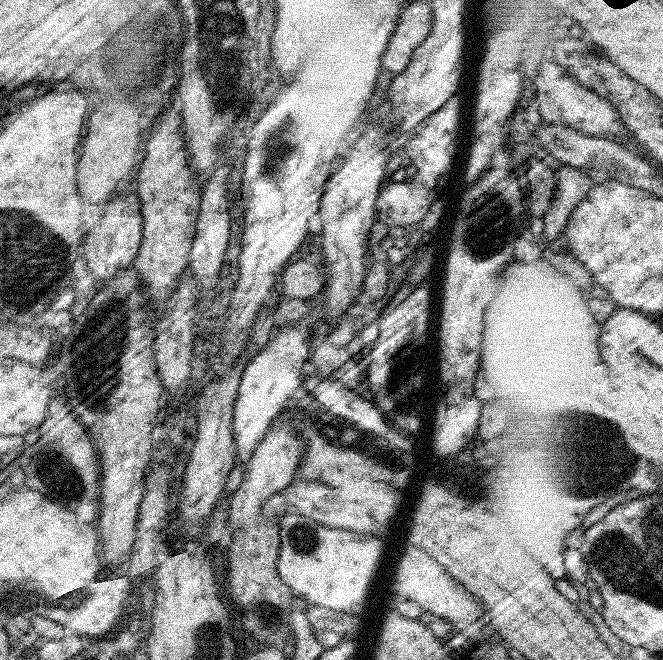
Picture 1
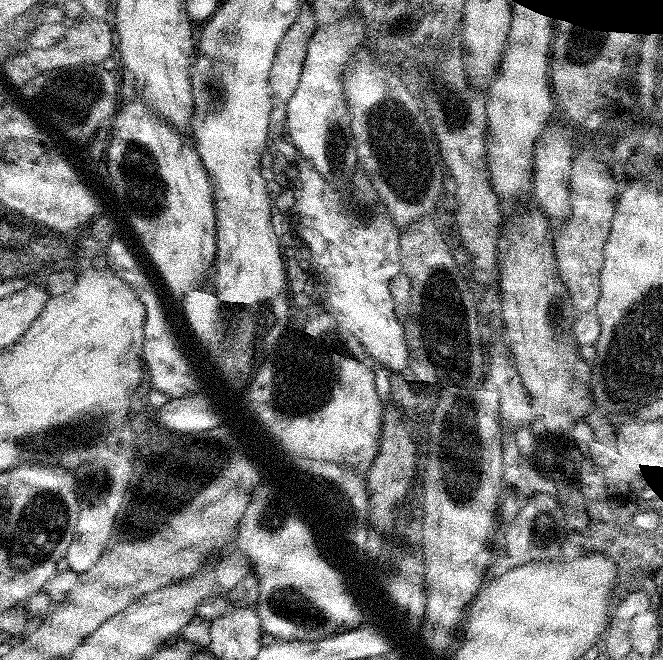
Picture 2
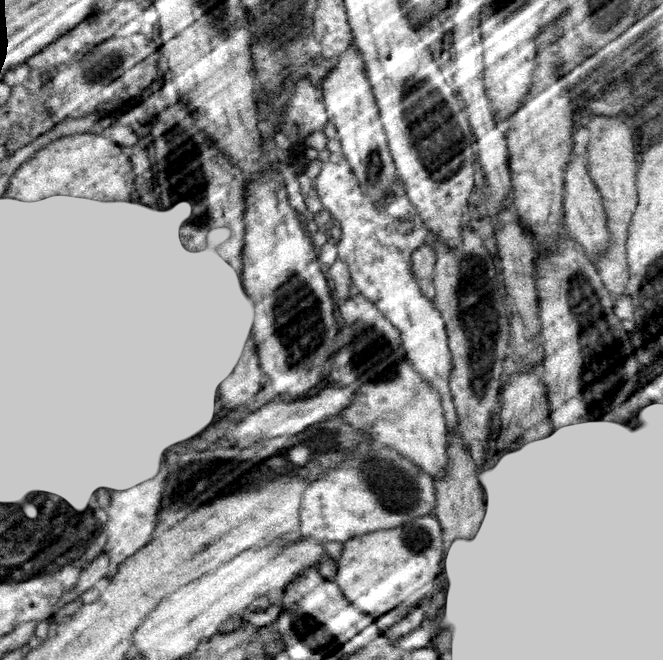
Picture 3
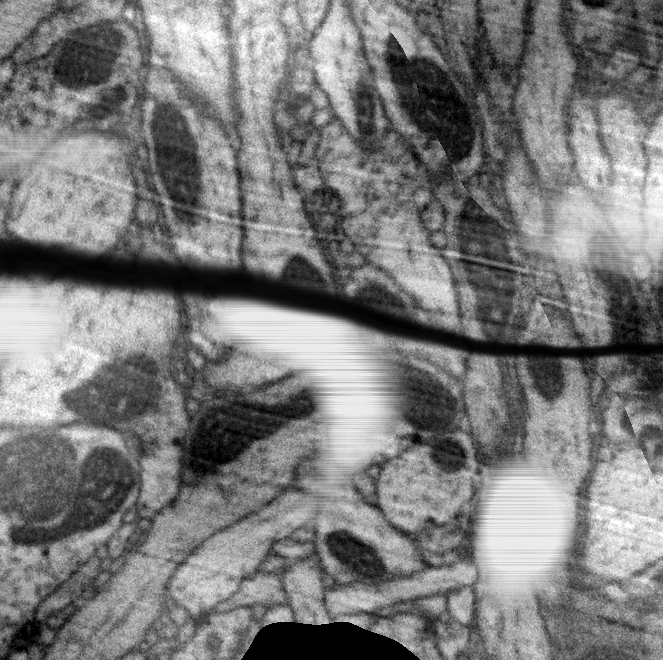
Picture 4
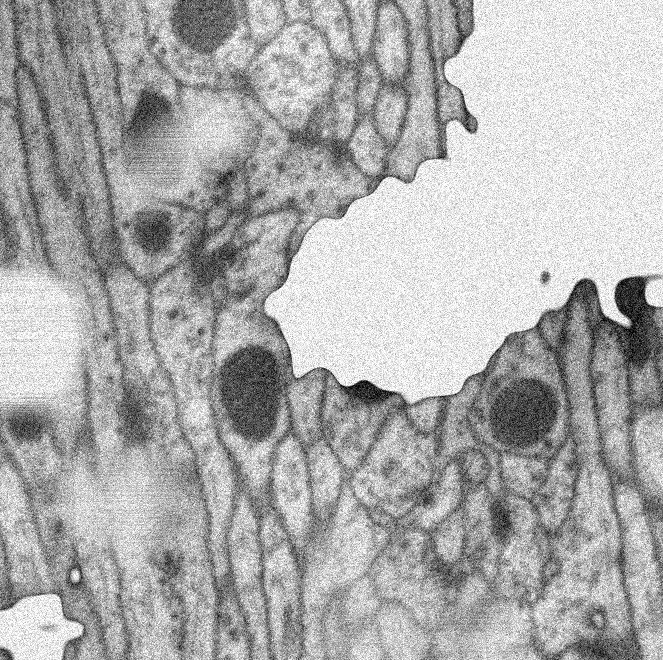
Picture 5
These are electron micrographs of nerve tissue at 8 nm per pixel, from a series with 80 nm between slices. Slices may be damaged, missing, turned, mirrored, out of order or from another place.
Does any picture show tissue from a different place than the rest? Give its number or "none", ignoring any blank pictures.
5

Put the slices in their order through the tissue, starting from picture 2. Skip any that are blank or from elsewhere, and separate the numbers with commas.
2, 4, 3, 1

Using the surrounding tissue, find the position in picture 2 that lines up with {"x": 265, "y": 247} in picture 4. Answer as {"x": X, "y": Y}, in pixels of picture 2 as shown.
{"x": 240, "y": 277}

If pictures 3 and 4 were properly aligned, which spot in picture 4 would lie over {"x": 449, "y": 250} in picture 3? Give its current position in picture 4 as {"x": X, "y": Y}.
{"x": 454, "y": 204}

